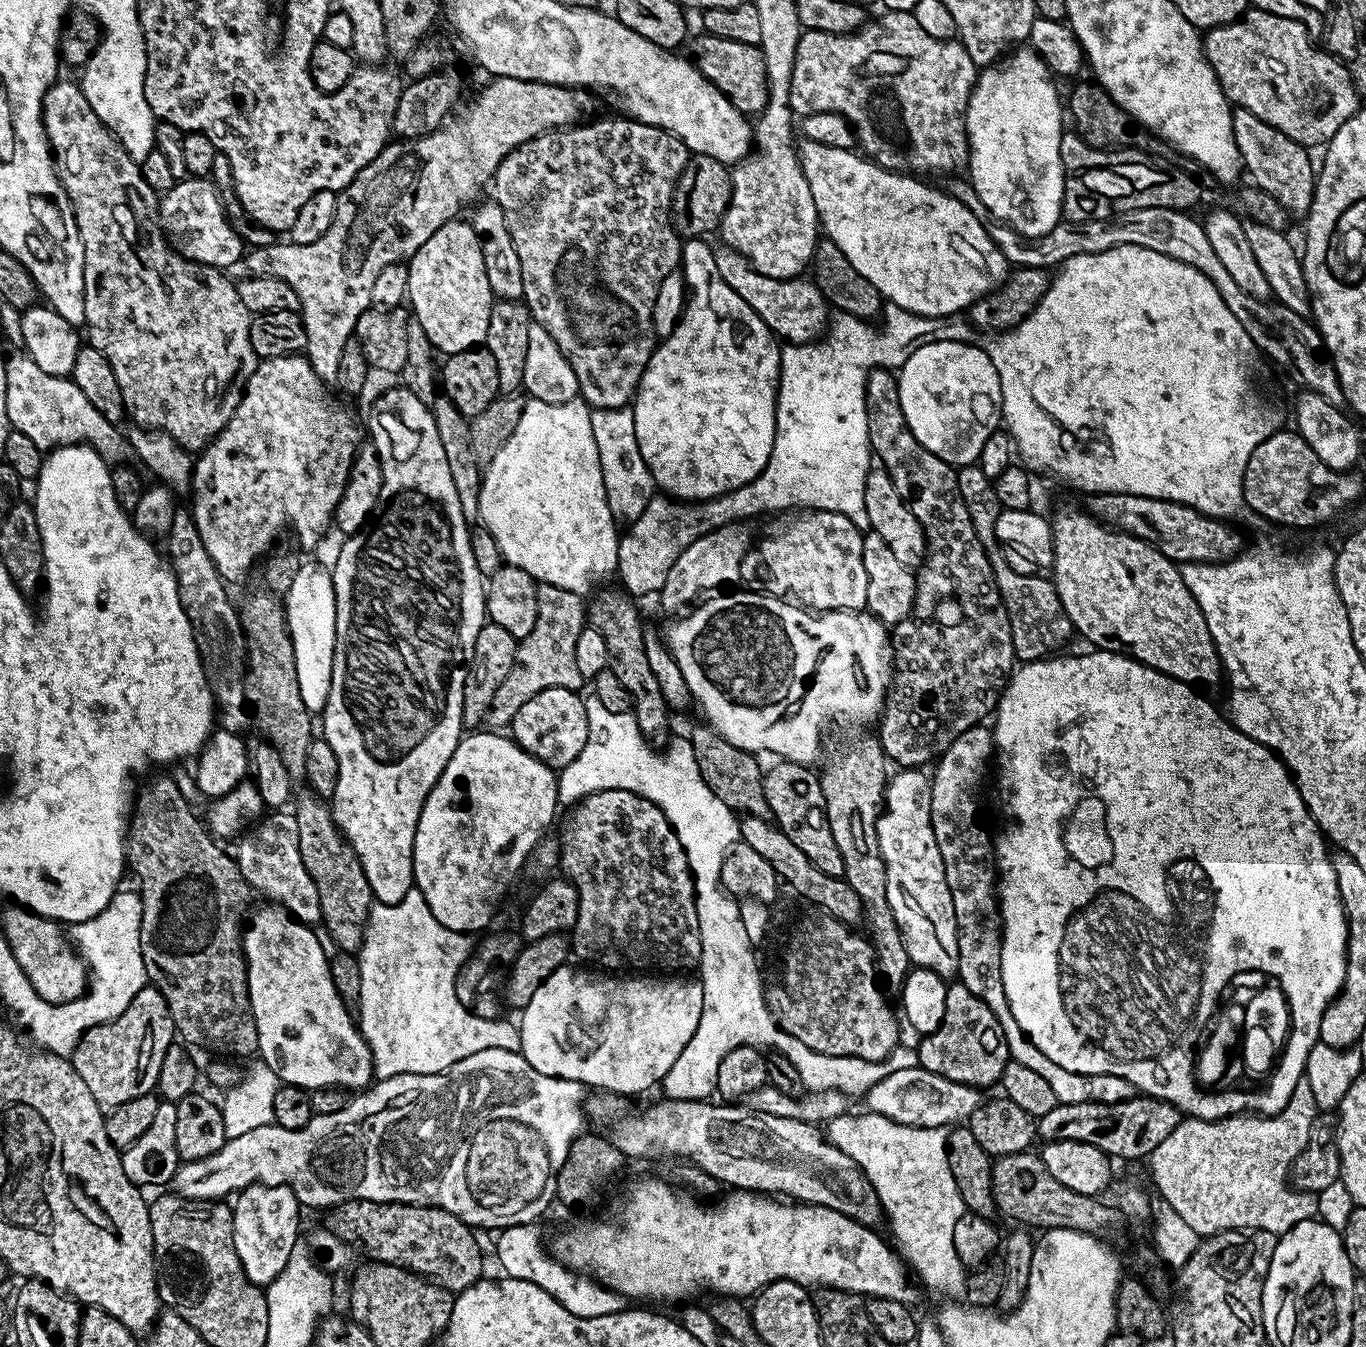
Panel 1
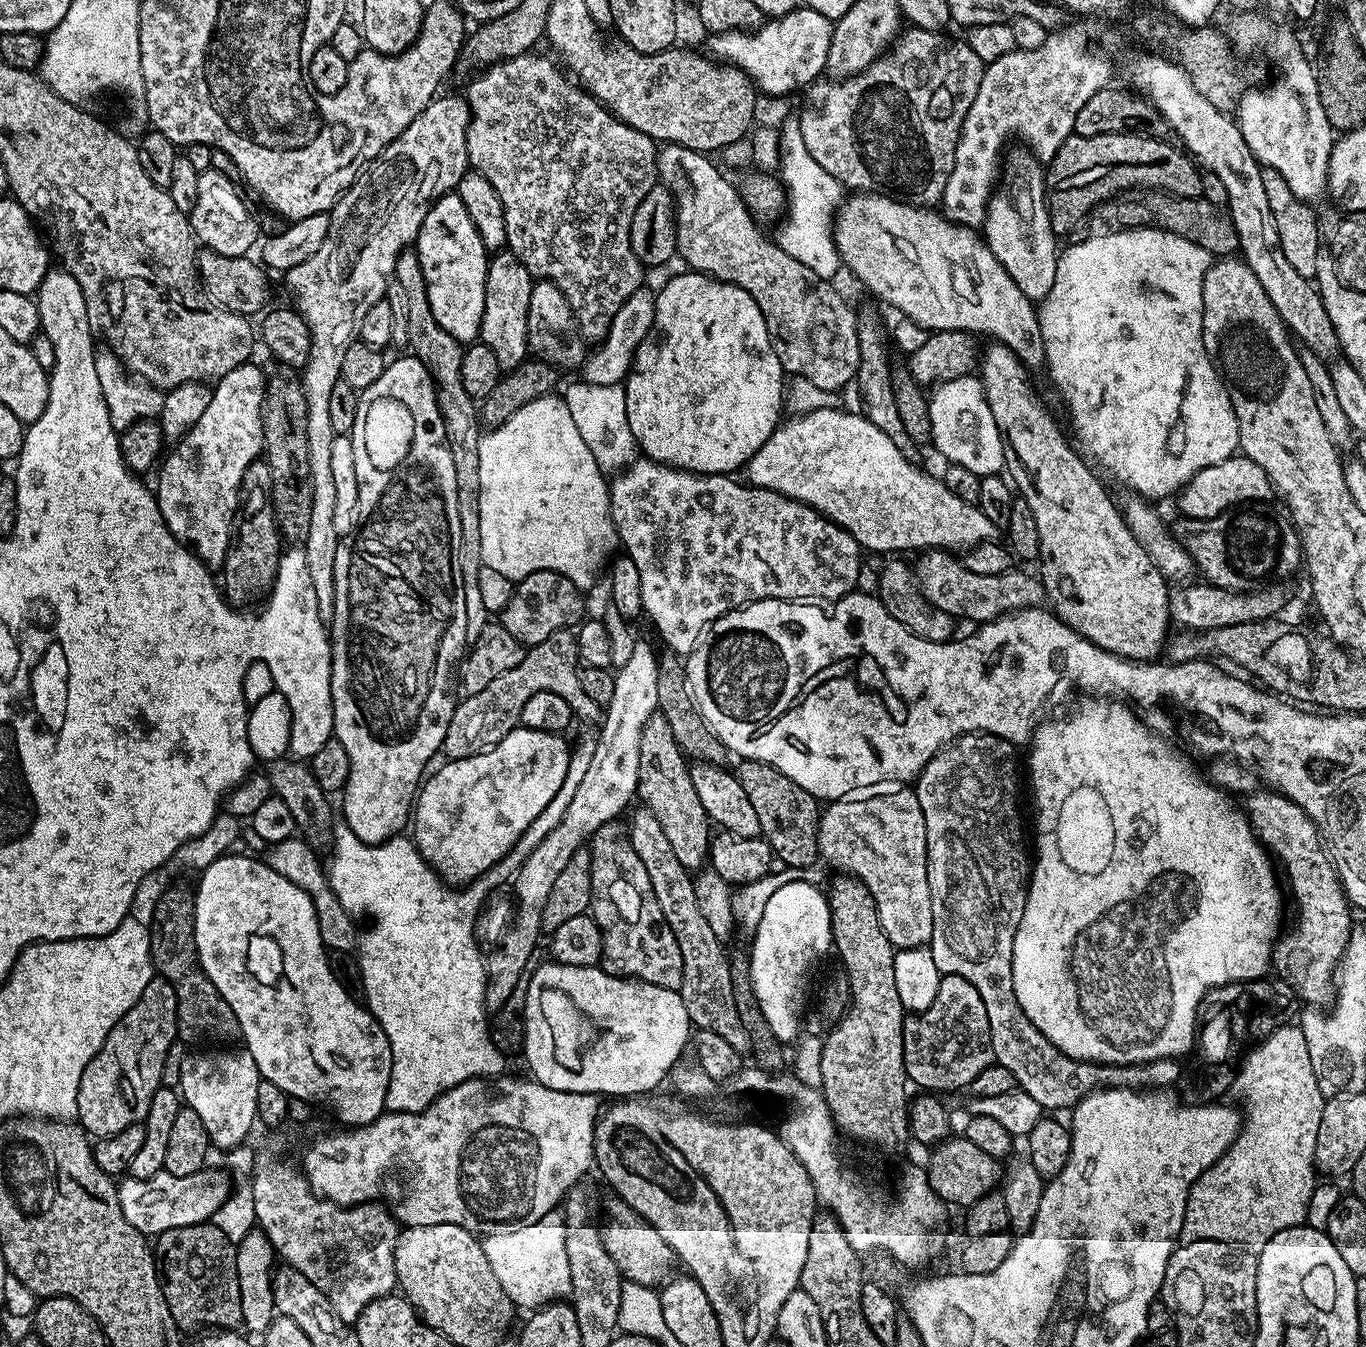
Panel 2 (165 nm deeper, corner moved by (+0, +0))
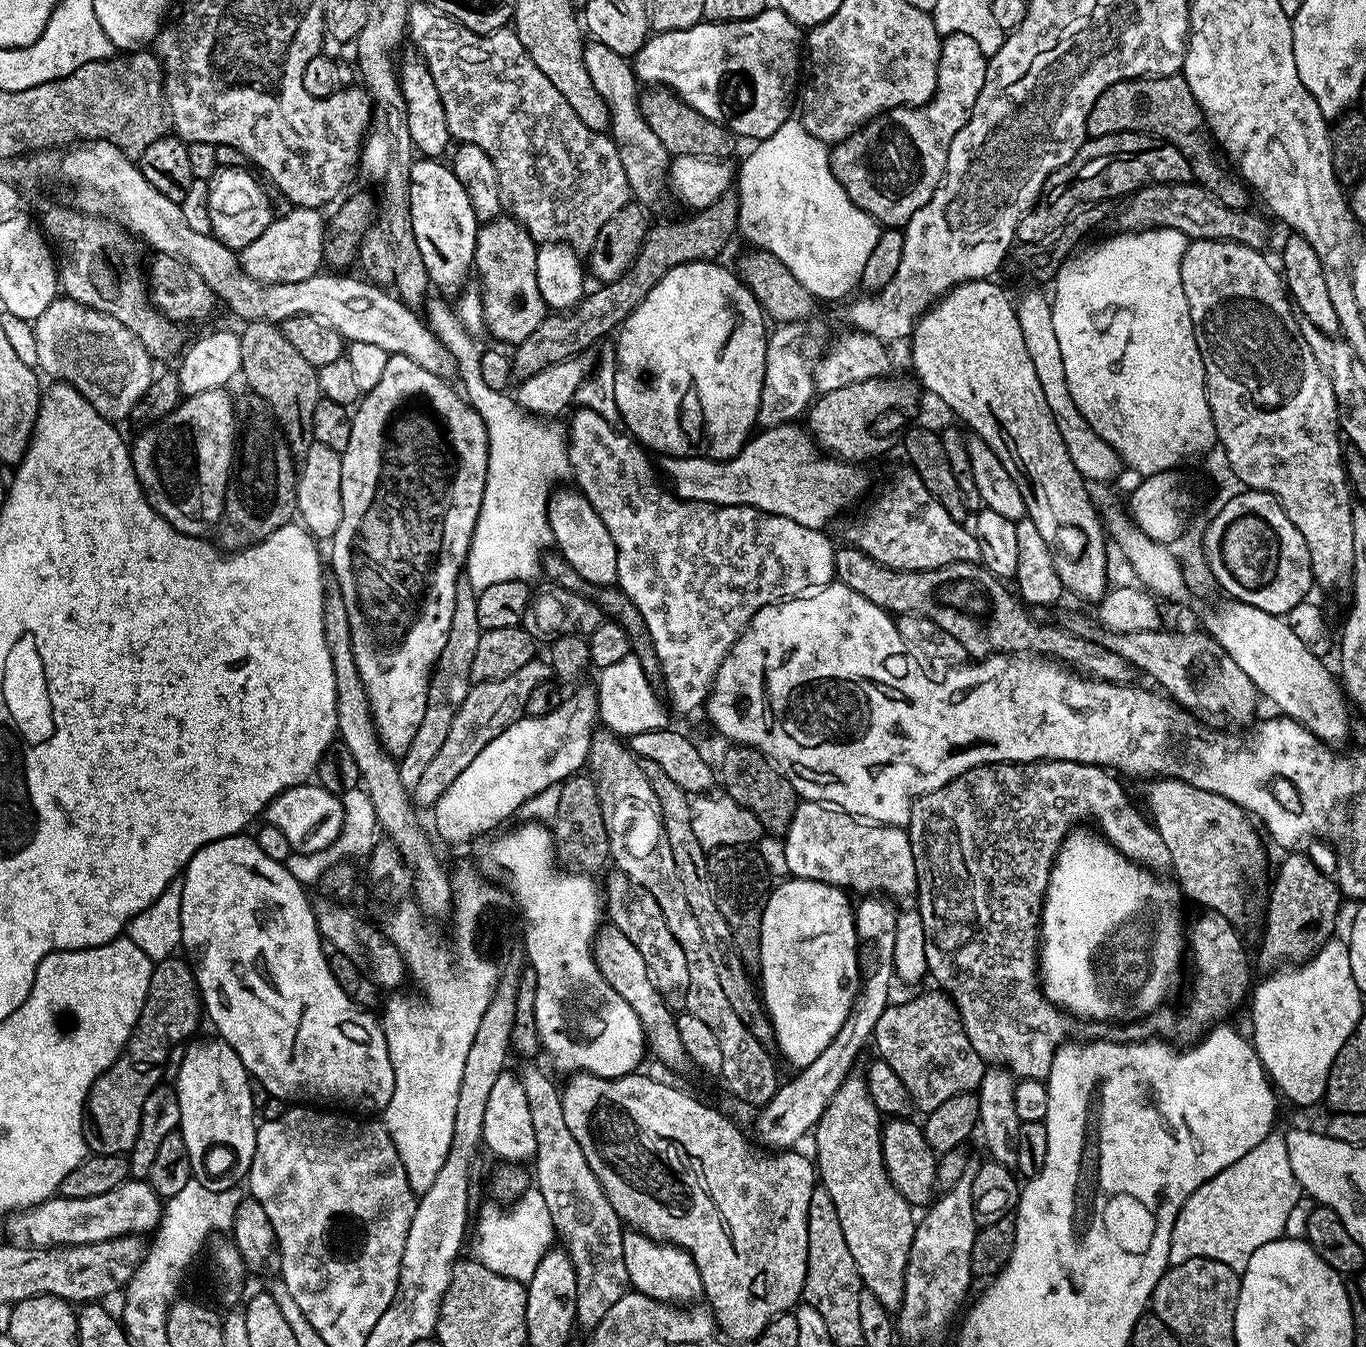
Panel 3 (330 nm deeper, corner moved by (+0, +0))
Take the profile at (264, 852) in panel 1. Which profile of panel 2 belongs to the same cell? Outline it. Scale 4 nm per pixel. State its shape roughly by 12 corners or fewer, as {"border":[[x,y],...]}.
{"border":[[304,838],[278,841],[266,863],[314,902],[325,949],[352,952],[357,921]]}

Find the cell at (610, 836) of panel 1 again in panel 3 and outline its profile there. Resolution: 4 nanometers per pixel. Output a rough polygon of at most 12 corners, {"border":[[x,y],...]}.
{"border":[[625,872],[602,884],[607,919],[634,946],[666,1006],[690,973],[658,902]]}

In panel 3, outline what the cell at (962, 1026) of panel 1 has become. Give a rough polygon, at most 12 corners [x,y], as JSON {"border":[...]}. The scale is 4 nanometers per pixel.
{"border":[[947,992],[890,1003],[871,1043],[924,1114],[986,1061]]}

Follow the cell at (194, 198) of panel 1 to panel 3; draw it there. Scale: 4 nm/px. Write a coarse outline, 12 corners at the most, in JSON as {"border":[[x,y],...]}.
{"border":[[244,166],[208,181],[212,235],[233,250],[273,221]]}

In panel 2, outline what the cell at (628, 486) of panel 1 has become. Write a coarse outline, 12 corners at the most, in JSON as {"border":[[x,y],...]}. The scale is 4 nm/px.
{"border":[[620,384],[562,392],[594,462],[615,474],[637,459]]}

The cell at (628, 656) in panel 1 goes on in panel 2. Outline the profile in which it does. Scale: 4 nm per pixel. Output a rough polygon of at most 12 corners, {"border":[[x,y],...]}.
{"border":[[666,718],[638,746],[638,800],[700,870],[710,821]]}

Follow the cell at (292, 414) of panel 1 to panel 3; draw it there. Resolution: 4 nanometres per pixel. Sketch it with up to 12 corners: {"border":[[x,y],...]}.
{"border":[[224,388],[131,441],[145,498],[188,536],[217,527],[238,440]]}

